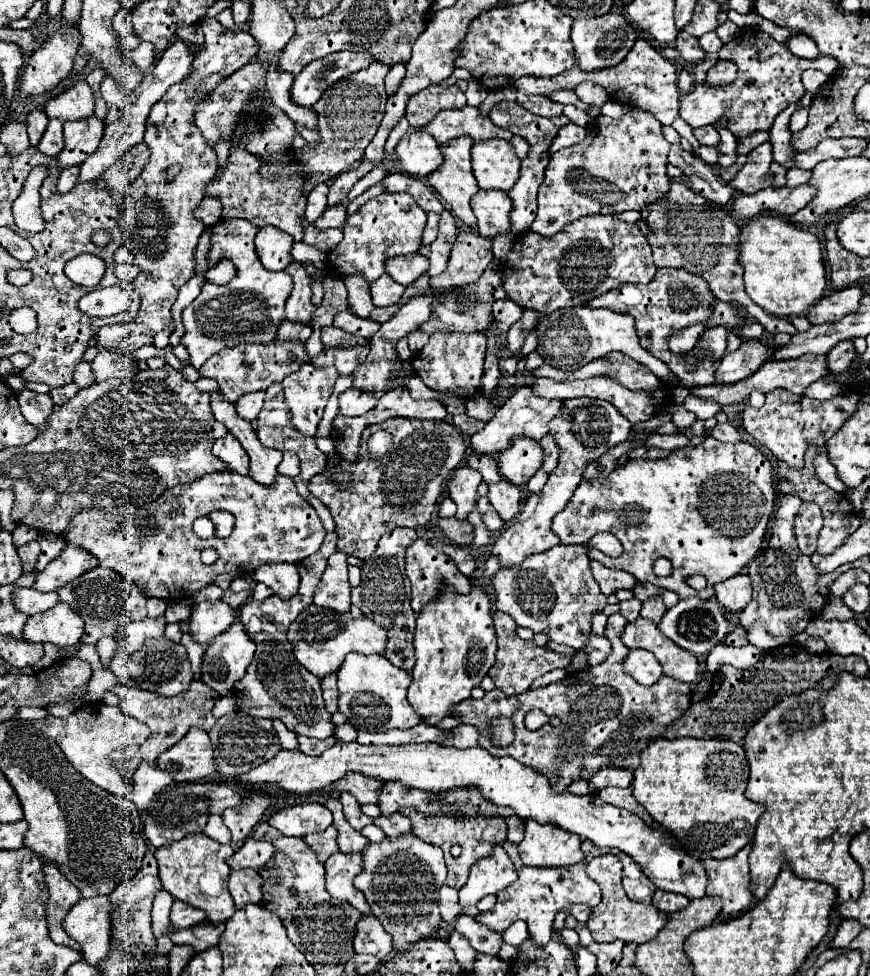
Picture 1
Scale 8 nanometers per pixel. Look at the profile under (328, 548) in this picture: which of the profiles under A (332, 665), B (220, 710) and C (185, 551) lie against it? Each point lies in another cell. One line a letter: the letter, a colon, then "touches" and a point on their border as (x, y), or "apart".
A: touches (292, 646)
B: touches (235, 701)
C: touches (315, 551)

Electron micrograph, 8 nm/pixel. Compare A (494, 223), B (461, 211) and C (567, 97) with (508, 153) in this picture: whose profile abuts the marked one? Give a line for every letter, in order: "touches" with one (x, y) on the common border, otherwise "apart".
A: touches (495, 190)
B: touches (472, 168)
C: apart

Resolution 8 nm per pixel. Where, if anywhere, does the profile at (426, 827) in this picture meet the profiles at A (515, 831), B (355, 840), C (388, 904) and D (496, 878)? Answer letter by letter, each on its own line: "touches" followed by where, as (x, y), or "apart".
A: touches (505, 827)
B: apart
C: touches (439, 848)
D: touches (477, 861)

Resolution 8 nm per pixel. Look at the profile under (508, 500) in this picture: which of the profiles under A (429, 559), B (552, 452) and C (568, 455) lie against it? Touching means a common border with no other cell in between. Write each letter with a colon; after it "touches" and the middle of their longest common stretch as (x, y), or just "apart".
A: apart
B: apart
C: touches (517, 513)

